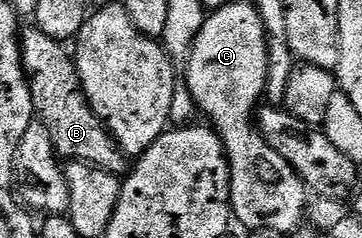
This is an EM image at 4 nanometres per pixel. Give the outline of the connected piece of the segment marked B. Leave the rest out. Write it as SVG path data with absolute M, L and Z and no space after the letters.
M38 28L24 29L21 34L23 71L31 83L31 99L38 121L49 132L56 155L63 160L88 162L110 174L122 175L125 155L107 131L103 121L95 115L83 91L75 59L62 42L45 36Z

